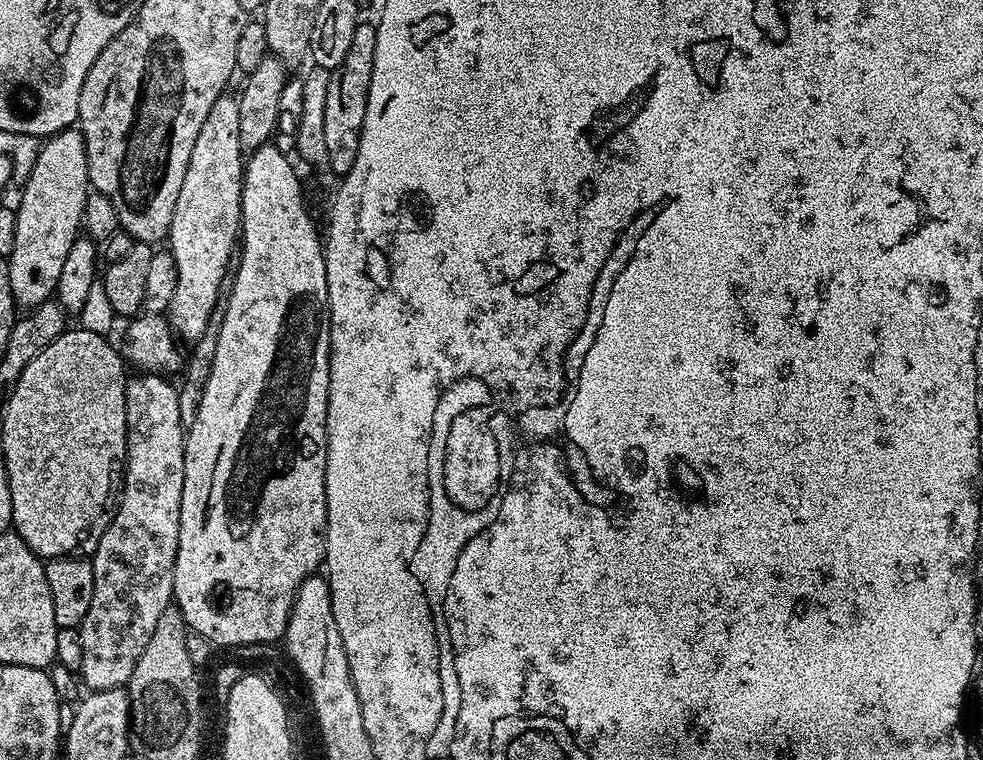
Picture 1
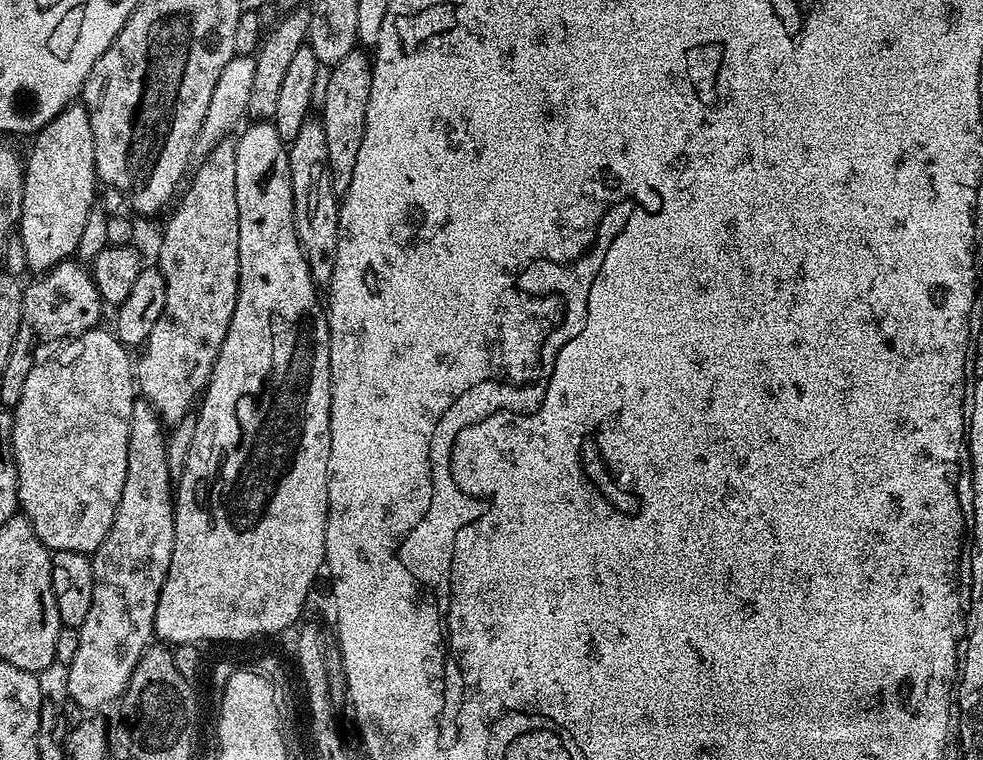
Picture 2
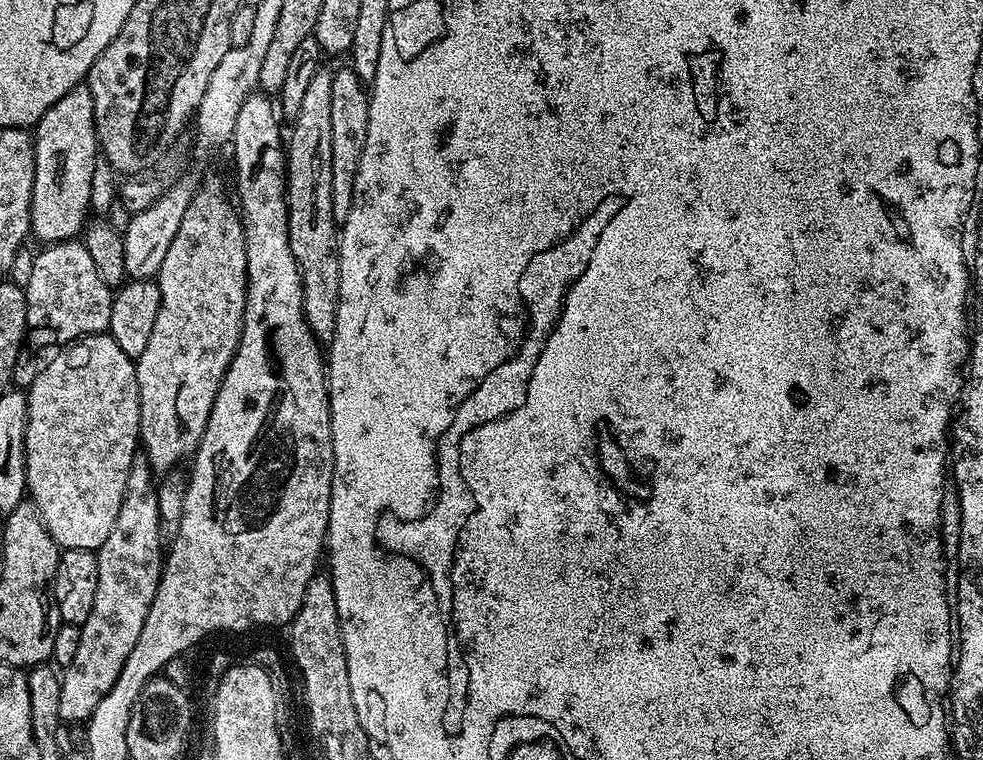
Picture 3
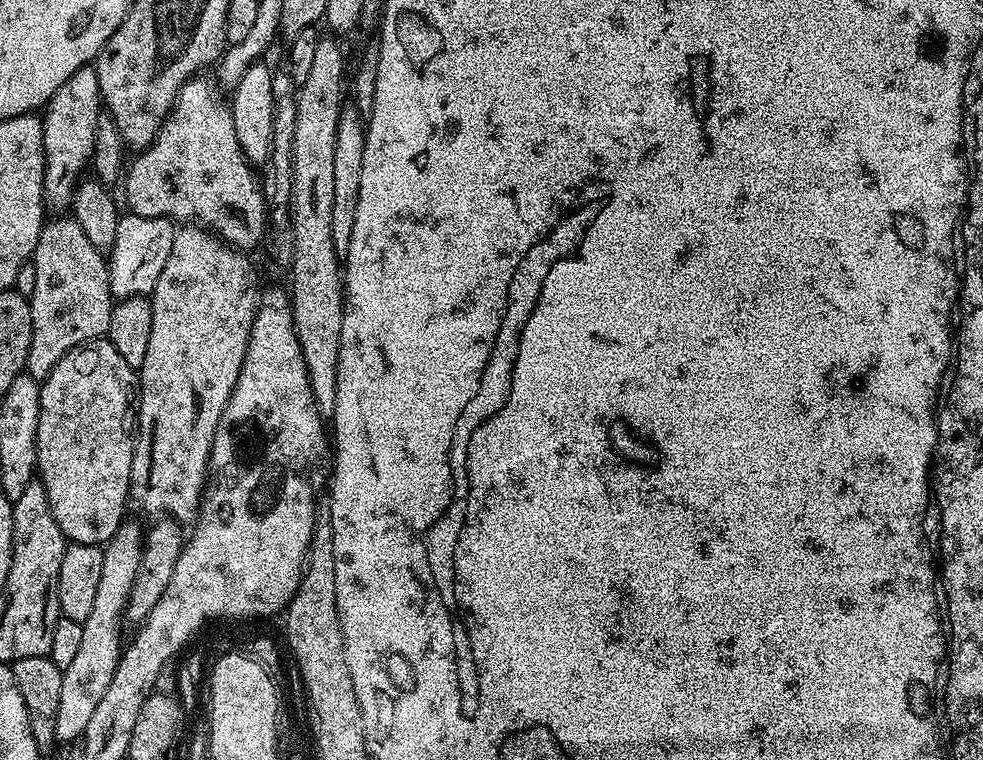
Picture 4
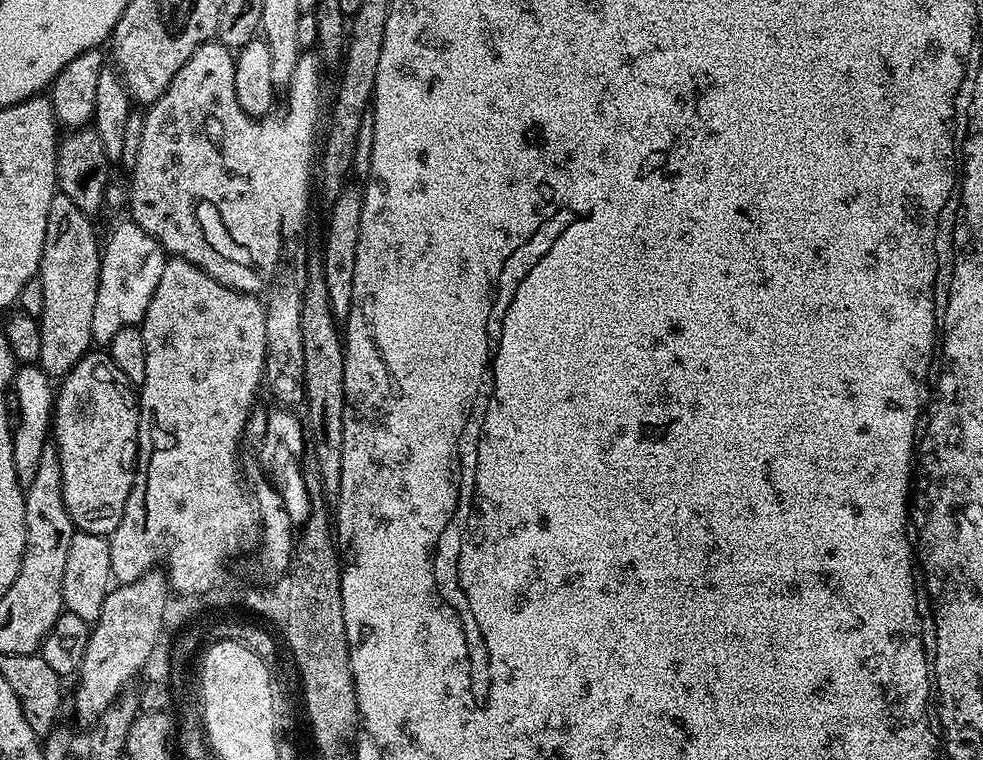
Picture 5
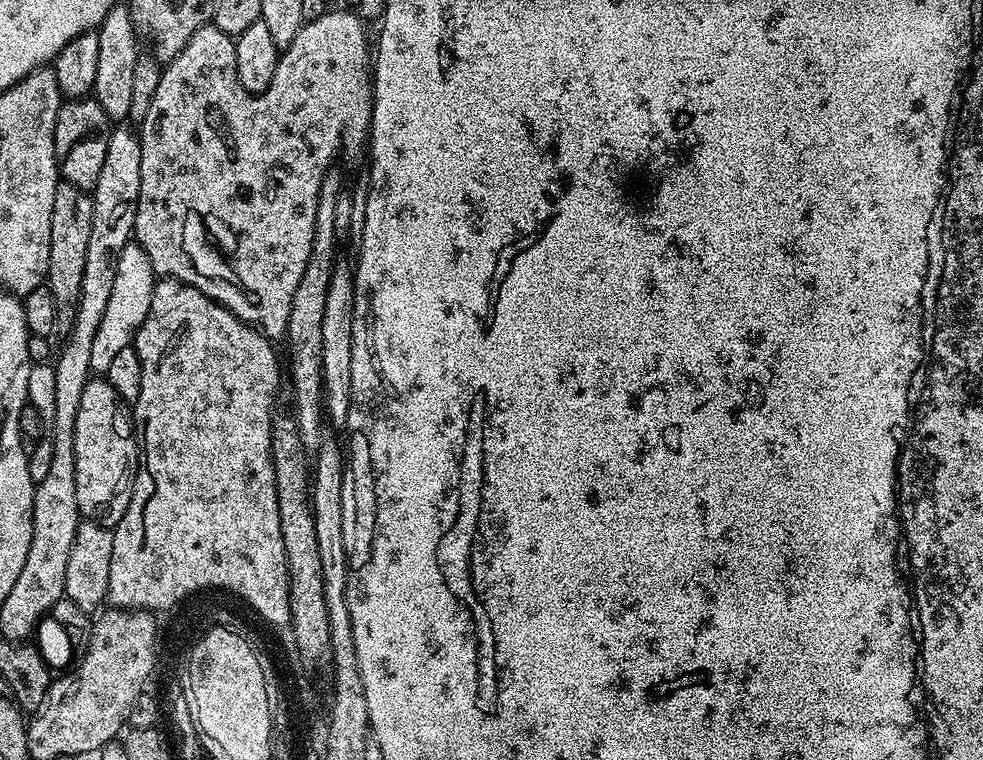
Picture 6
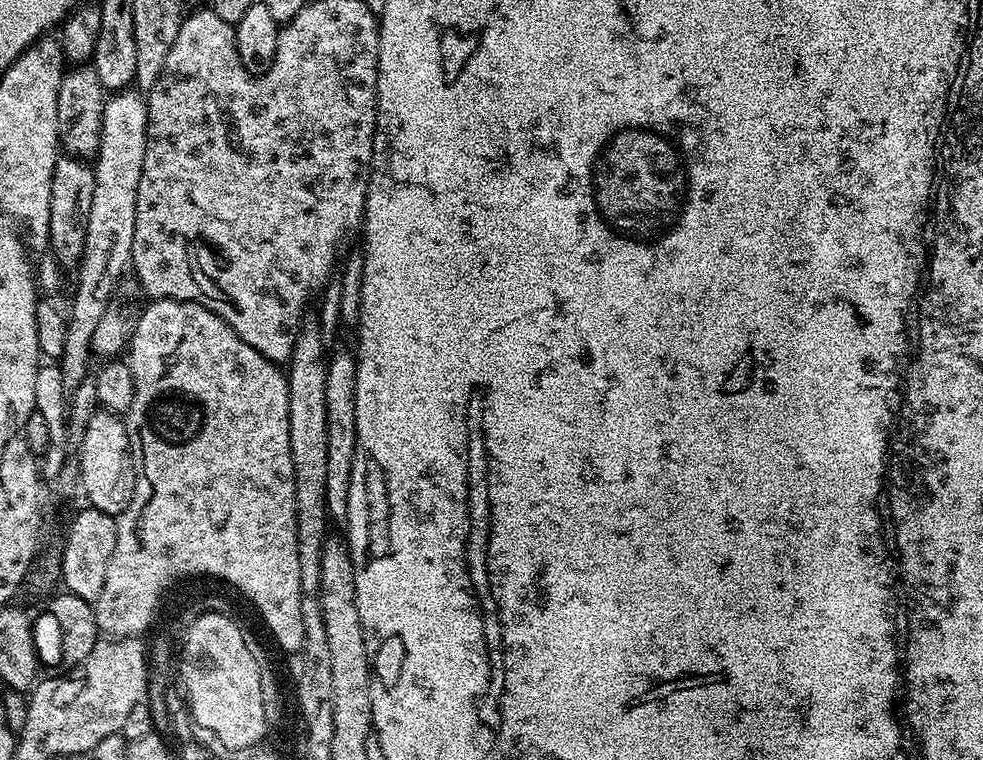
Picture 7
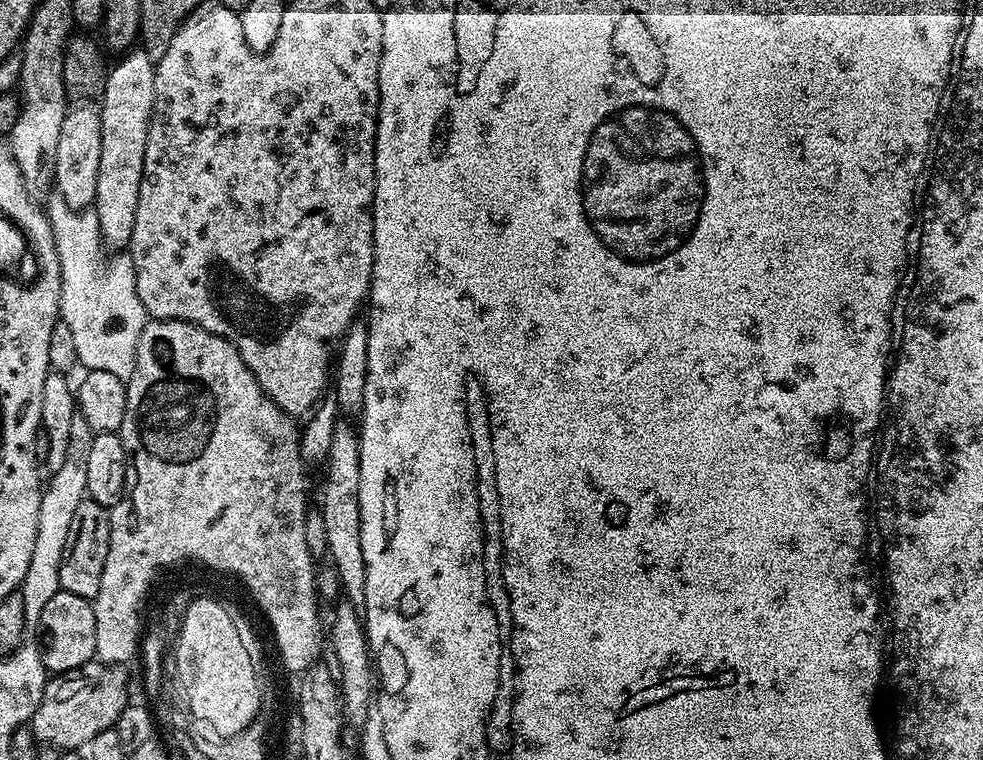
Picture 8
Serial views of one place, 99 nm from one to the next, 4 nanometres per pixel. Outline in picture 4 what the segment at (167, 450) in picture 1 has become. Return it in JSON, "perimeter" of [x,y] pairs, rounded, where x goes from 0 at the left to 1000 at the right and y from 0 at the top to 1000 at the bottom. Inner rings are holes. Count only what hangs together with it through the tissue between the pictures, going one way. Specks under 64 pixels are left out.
{"perimeter":[[[133,687],[122,691],[122,696],[114,704],[114,709],[105,717],[104,761],[100,766],[100,776],[96,782],[96,803],[92,803],[92,813],[83,821],[83,851],[79,862],[64,879],[62,924],[59,928],[58,975],[70,976],[84,970],[87,955],[92,955],[92,943],[108,913],[112,903],[112,892],[116,892],[116,882],[122,870],[124,842],[122,836],[128,822],[128,807],[132,776],[142,754],[142,736],[146,728],[148,701]]]}

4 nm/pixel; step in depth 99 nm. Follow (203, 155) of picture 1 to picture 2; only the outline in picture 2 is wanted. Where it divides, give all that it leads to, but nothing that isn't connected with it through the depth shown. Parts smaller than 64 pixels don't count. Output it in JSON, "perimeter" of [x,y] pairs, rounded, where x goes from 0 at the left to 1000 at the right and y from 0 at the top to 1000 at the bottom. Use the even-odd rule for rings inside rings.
{"perimeter":[[[225,182],[220,186],[220,191],[214,197],[214,203],[202,212],[199,228],[194,228],[193,236],[190,238],[191,249],[182,259],[183,270],[175,279],[171,295],[166,296],[167,312],[165,313],[165,329],[161,338],[161,351],[163,358],[169,366],[169,403],[165,408],[165,418],[161,418],[161,424],[157,424],[157,434],[153,434],[149,451],[145,454],[146,470],[140,474],[137,480],[136,489],[140,496],[140,516],[145,525],[154,532],[159,543],[163,546],[164,554],[168,559],[177,561],[187,547],[192,546],[196,541],[197,533],[200,530],[201,522],[212,508],[212,499],[218,487],[218,476],[222,471],[222,461],[226,461],[226,450],[230,445],[230,434],[234,429],[234,418],[238,413],[238,403],[242,392],[242,376],[244,375],[244,346],[242,345],[242,255],[238,245],[238,218],[240,217],[240,184],[236,182]]]}

